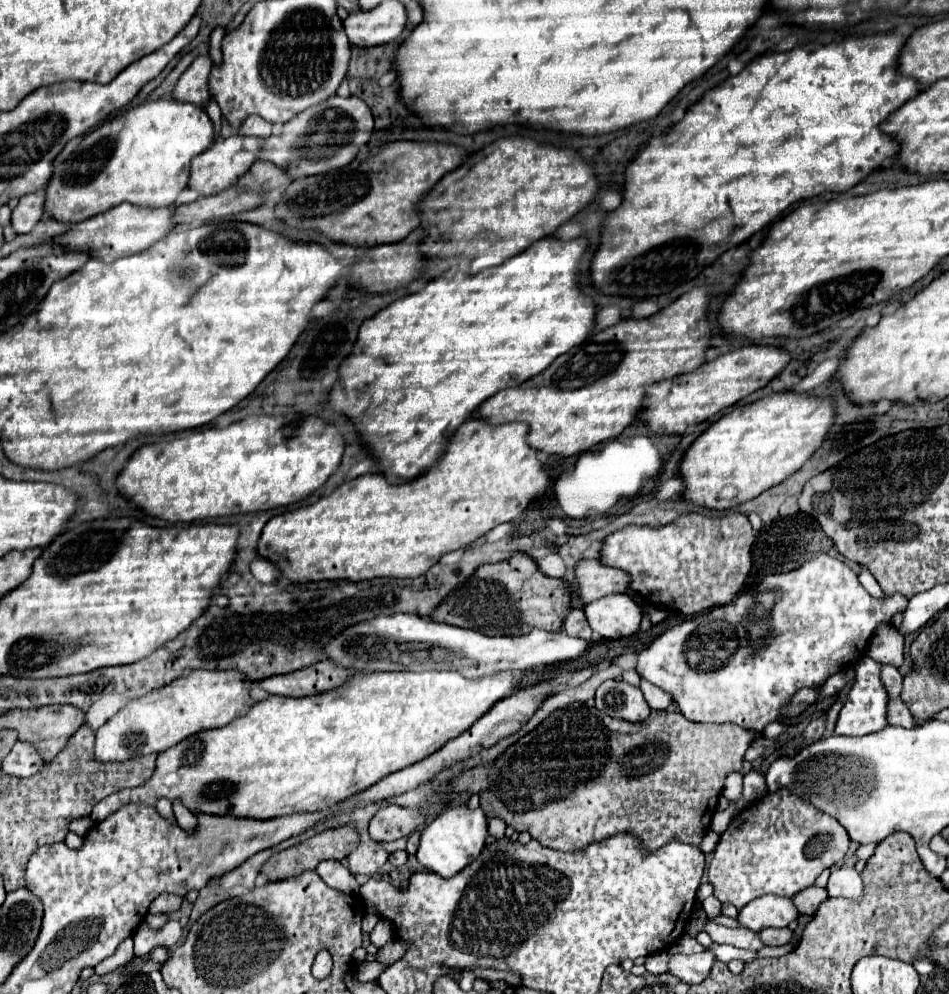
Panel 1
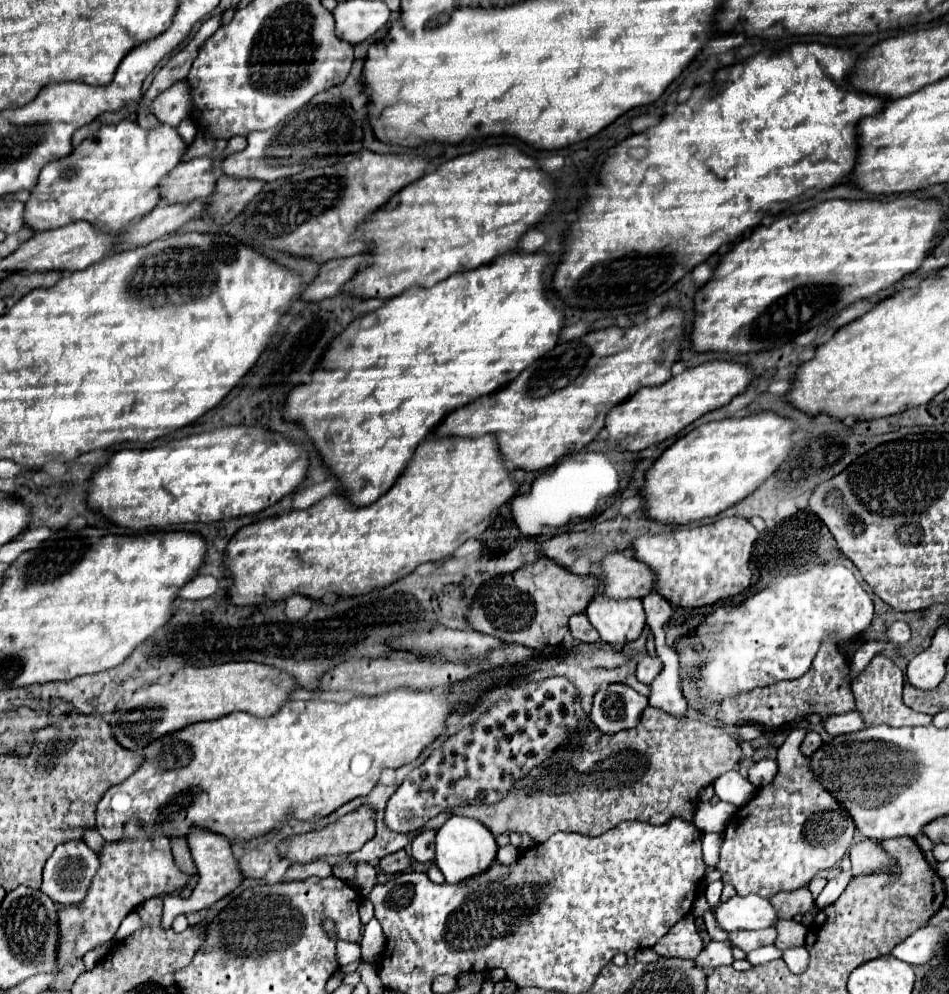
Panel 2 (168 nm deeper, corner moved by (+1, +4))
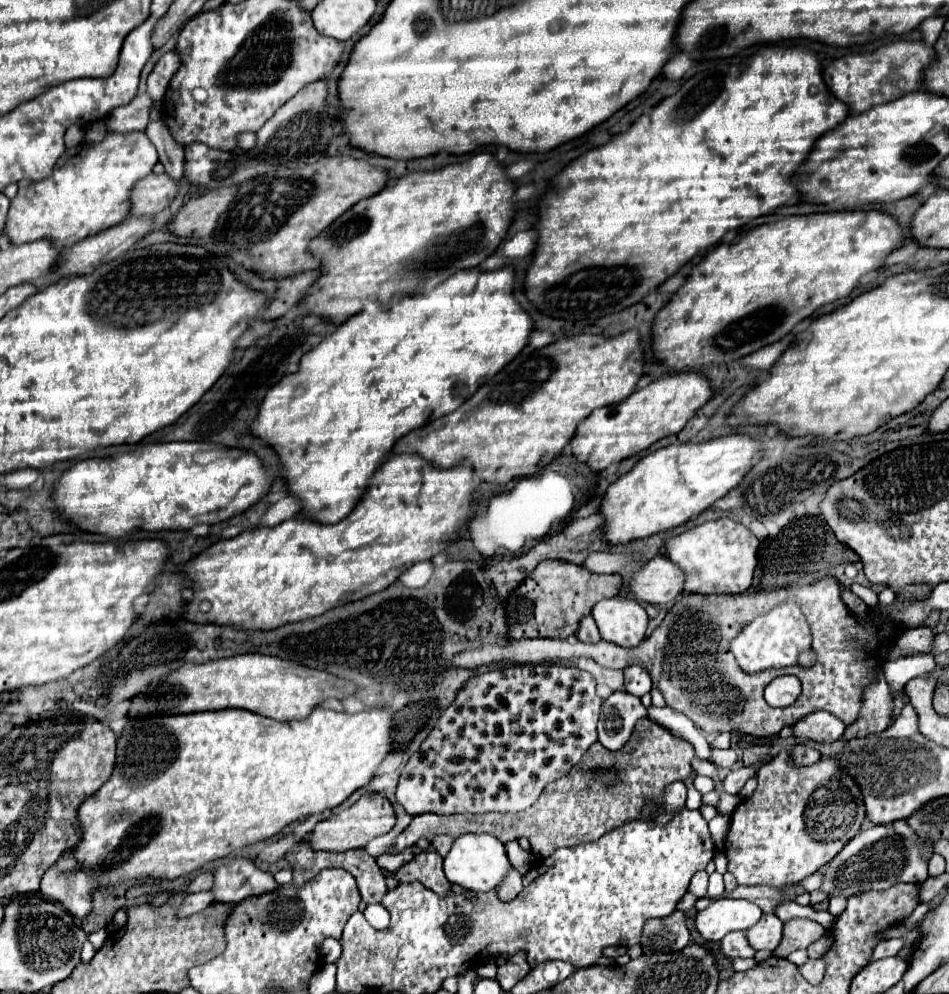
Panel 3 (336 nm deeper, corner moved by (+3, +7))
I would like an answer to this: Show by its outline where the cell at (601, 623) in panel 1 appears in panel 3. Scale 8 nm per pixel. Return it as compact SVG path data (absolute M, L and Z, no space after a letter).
M603 599L593 607L593 617L603 641L621 647L637 647L645 639L649 617L635 599Z

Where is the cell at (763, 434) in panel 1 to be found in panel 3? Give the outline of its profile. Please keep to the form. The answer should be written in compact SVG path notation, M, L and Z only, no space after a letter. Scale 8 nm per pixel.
M727 435L727 437L705 441L705 443L669 445L665 449L659 449L655 453L641 457L629 473L625 473L623 477L619 477L615 483L609 485L607 493L601 499L599 513L605 517L601 525L603 539L611 545L625 545L627 541L645 539L649 535L669 531L673 527L687 523L693 515L699 515L709 505L713 505L717 499L721 499L725 493L729 493L733 487L737 487L743 475L759 459L759 453L761 453L759 441L747 435Z

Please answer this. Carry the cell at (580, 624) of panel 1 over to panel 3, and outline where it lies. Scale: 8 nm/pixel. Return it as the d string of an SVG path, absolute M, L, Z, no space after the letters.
M587 615L581 625L579 625L579 631L577 631L577 639L583 641L583 643L599 643L601 637L599 637L599 629L595 625L595 619L591 615Z

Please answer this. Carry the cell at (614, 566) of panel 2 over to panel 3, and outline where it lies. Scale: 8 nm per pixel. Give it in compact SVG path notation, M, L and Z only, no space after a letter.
M657 555L633 575L631 593L637 601L649 601L657 605L671 603L679 593L683 593L683 583L685 573L665 555Z

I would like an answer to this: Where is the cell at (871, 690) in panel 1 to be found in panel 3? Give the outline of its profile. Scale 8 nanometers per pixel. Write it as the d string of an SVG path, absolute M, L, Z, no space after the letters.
M813 711L793 725L793 737L811 739L817 743L837 741L841 739L843 731L845 731L843 721L827 711Z

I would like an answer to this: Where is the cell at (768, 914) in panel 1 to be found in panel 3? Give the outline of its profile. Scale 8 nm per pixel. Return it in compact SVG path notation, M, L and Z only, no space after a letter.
M719 899L695 917L695 929L705 941L721 941L731 931L753 927L763 911L745 899Z

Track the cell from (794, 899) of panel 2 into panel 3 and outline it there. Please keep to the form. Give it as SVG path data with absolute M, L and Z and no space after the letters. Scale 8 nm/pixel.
M739 885L731 893L725 893L725 897L753 901L753 903L757 903L761 907L763 913L773 913L775 907L783 901L783 895L775 887L765 887L765 885L753 885L753 887Z

